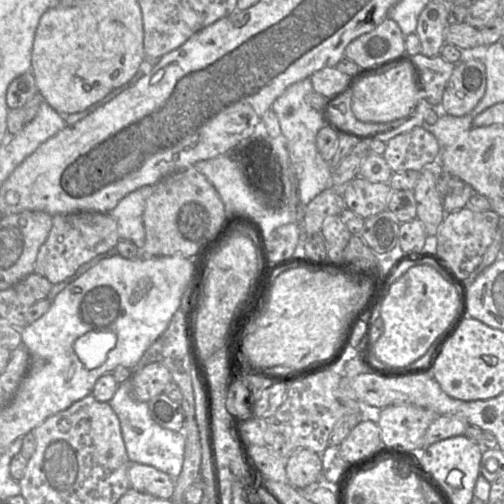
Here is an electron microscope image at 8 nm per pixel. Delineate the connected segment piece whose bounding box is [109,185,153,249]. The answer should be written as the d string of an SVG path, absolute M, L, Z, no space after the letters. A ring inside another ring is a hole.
M153 186L141 187L126 195L109 213L117 223L120 239L133 242L139 249L145 244L143 213Z

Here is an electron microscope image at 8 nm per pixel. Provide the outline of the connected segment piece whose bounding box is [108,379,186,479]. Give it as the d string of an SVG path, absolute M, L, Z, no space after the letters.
M131 379L120 383L113 398L108 402L117 414L126 451L131 463L153 466L176 479L181 473L186 438L184 432L166 429L157 424L150 415L148 402L133 397Z

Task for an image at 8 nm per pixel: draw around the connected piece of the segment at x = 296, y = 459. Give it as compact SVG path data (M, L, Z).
M308 449L295 451L286 461L288 483L297 489L310 489L321 482L321 454Z

